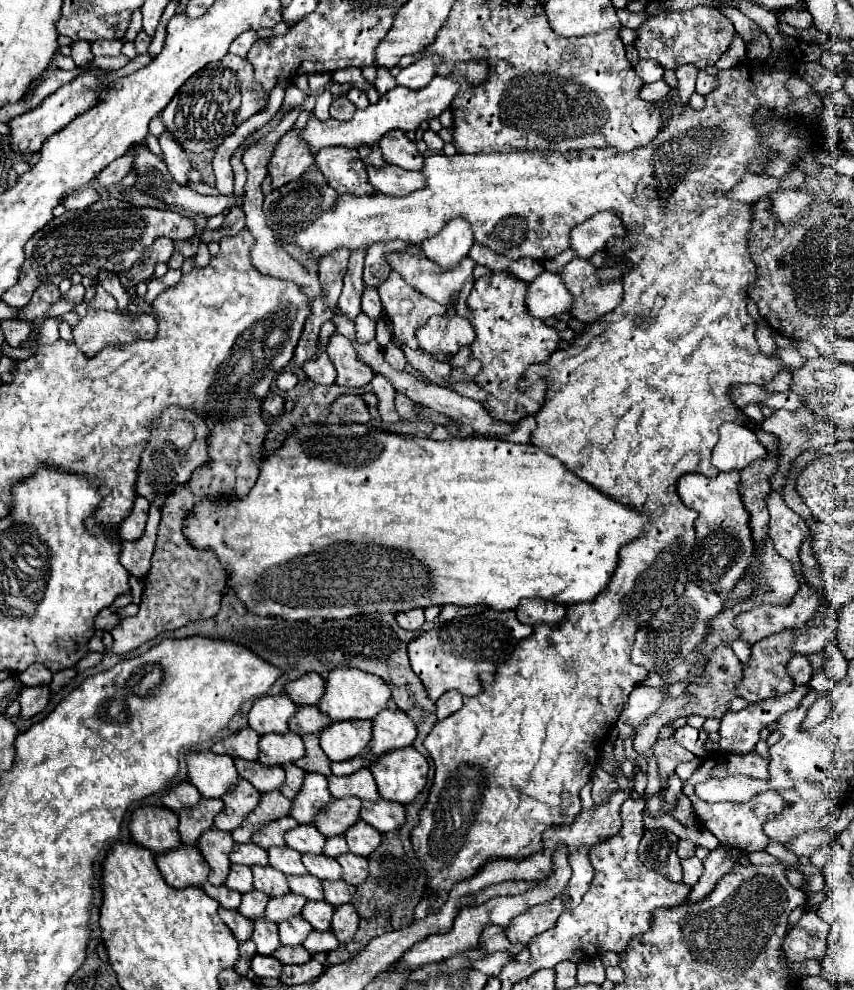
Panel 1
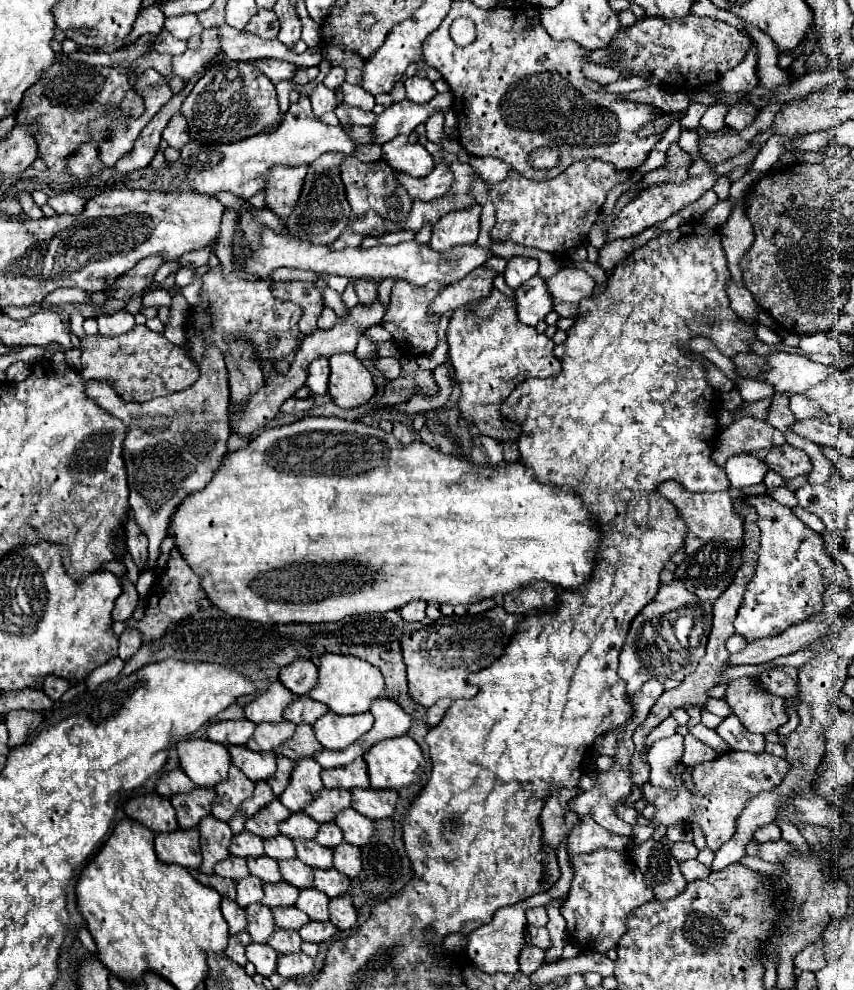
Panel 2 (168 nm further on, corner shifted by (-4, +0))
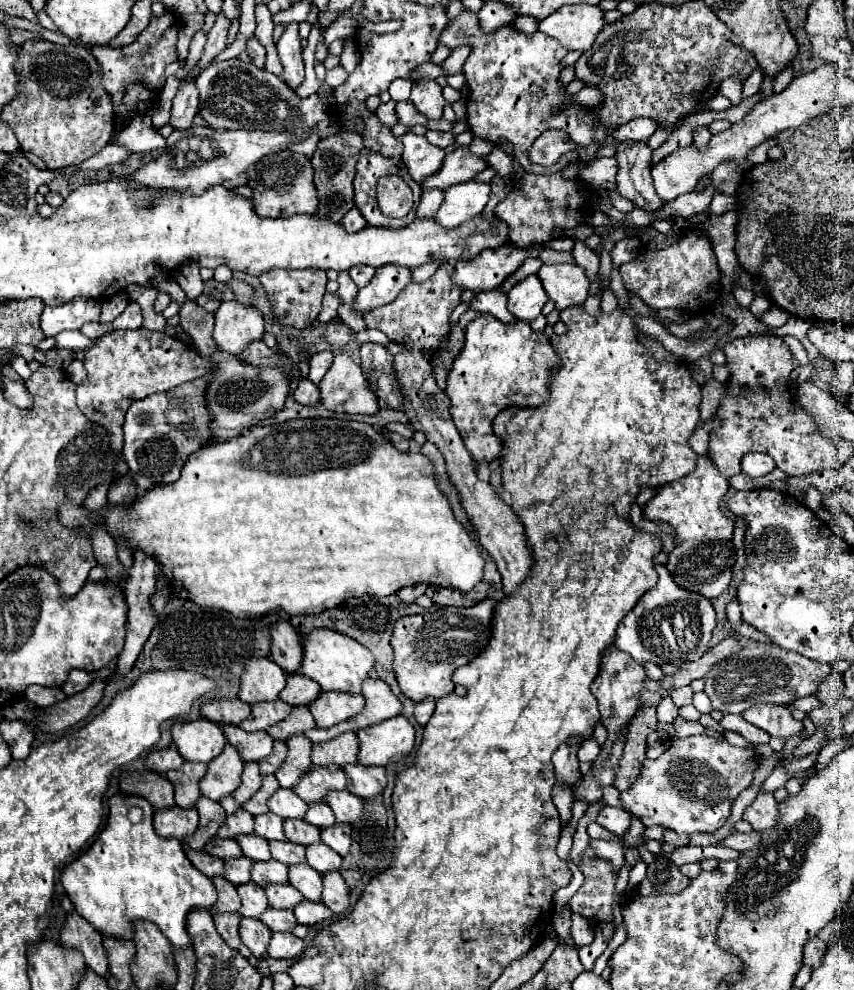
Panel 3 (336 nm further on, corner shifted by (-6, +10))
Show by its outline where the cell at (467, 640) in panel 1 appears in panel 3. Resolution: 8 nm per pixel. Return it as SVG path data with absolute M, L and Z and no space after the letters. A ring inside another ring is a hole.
M484 600L470 608L436 608L416 616L404 616L396 622L392 634L394 648L394 674L400 682L400 690L412 702L422 702L424 698L444 698L452 692L464 694L462 686L452 682L452 672L470 660L474 660L486 646L490 638L490 620L496 600Z

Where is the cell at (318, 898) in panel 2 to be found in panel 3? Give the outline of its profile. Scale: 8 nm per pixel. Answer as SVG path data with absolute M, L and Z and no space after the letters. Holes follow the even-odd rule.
M308 864L288 866L288 884L292 884L306 900L320 902L322 894L322 876Z

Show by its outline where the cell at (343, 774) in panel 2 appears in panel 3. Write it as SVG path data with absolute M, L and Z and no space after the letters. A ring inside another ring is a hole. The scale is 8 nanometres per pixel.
M346 732L328 744L312 744L312 764L314 766L346 766L358 760L358 738L354 732Z

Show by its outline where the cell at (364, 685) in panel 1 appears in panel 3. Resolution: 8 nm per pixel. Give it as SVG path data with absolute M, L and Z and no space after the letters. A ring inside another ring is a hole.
M318 628L318 630L312 630L310 634L304 634L302 648L304 648L302 672L314 682L318 682L322 690L360 694L362 680L374 668L374 656L368 652L368 648L364 648L360 642L340 632L332 632L330 628Z

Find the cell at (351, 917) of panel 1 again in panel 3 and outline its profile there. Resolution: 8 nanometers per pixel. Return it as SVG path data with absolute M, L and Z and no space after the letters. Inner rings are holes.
M326 872L322 876L322 904L326 904L334 914L342 914L348 908L348 886L338 872Z

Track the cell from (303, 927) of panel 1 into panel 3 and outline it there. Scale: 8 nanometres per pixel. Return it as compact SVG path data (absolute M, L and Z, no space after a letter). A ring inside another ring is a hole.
M272 884L272 888L266 888L266 896L272 908L284 908L284 910L292 910L296 904L304 900L304 896L290 884L282 884L282 886Z

